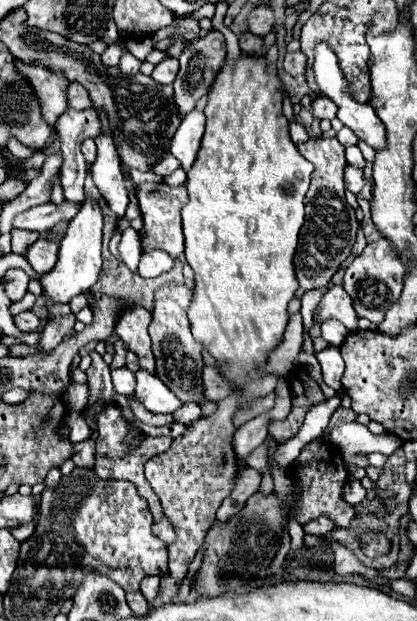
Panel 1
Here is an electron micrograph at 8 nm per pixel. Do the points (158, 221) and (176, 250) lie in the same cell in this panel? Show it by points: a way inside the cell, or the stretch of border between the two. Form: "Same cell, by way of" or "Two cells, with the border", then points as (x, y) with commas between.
Same cell, by way of (173, 231)

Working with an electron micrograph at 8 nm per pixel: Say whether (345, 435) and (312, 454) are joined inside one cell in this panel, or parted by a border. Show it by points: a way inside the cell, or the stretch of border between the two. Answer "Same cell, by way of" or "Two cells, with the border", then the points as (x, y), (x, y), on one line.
Two cells, with the border (347, 461), (344, 460), (339, 448), (331, 443), (329, 435), (335, 427), (356, 421)

